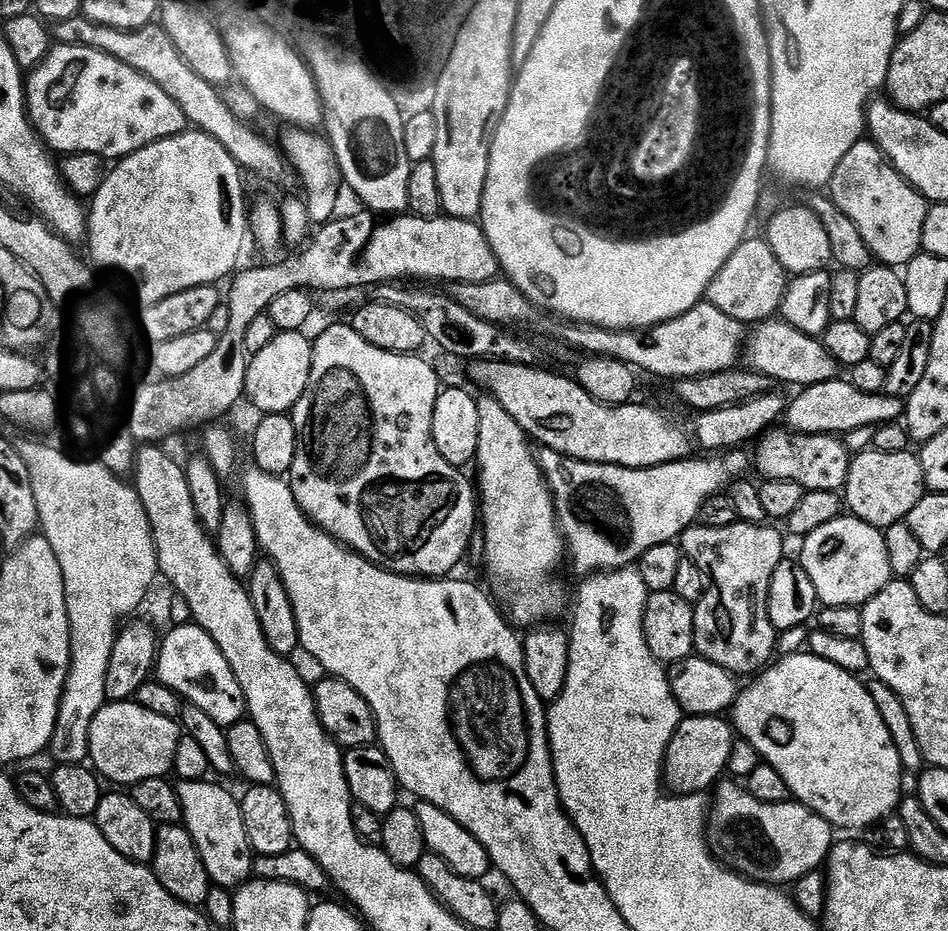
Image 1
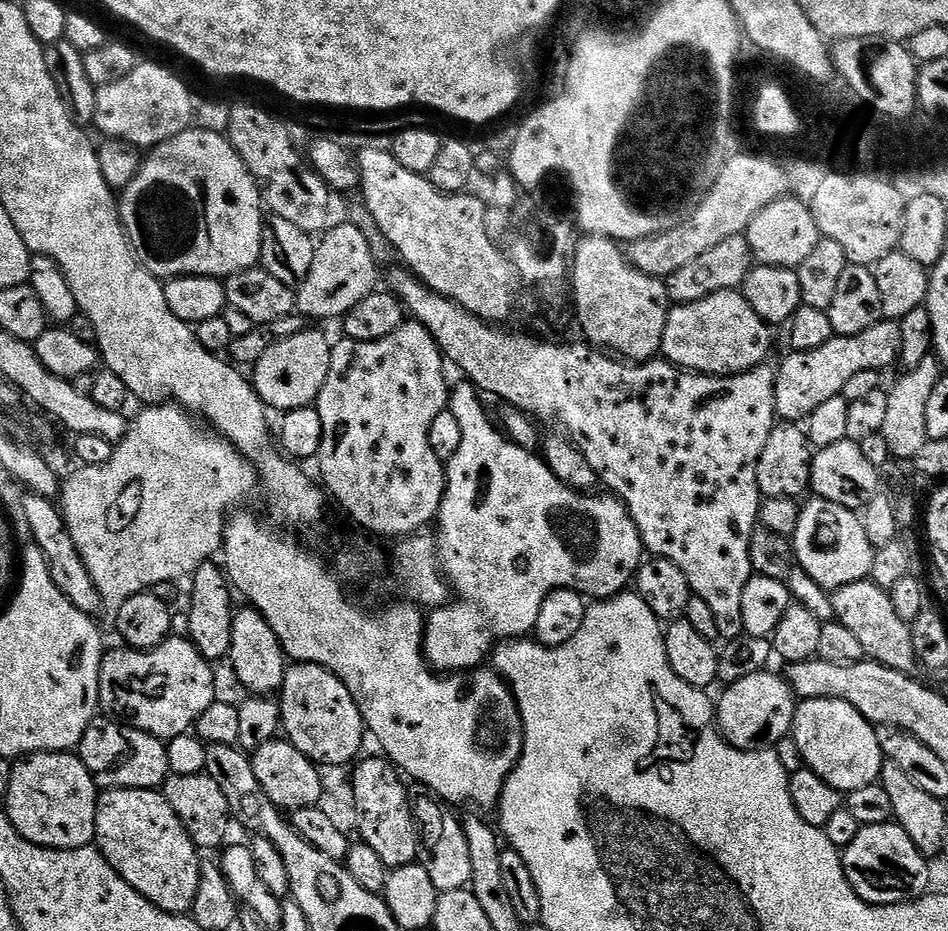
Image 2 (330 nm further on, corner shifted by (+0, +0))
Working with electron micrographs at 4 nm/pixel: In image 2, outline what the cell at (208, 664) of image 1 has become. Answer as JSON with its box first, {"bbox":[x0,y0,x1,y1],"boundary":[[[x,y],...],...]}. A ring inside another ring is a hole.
{"bbox":[100,638,218,742],"boundary":[[[168,638],[163,644],[147,651],[123,651],[109,651],[100,661],[100,708],[105,717],[131,724],[167,742],[175,736],[185,735],[199,716],[218,700],[216,680],[212,677],[213,665],[193,646],[191,640]]]}

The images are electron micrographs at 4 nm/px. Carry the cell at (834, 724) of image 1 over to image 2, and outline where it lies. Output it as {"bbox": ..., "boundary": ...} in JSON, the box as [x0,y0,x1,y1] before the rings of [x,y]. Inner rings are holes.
{"bbox":[791,700,886,794],"boundary":[[[806,700],[797,703],[796,716],[792,720],[791,738],[798,744],[805,765],[816,772],[830,786],[834,786],[841,794],[859,790],[861,786],[870,786],[880,779],[880,769],[886,761],[878,746],[876,728],[871,720],[867,720],[854,706],[841,700]]]}

